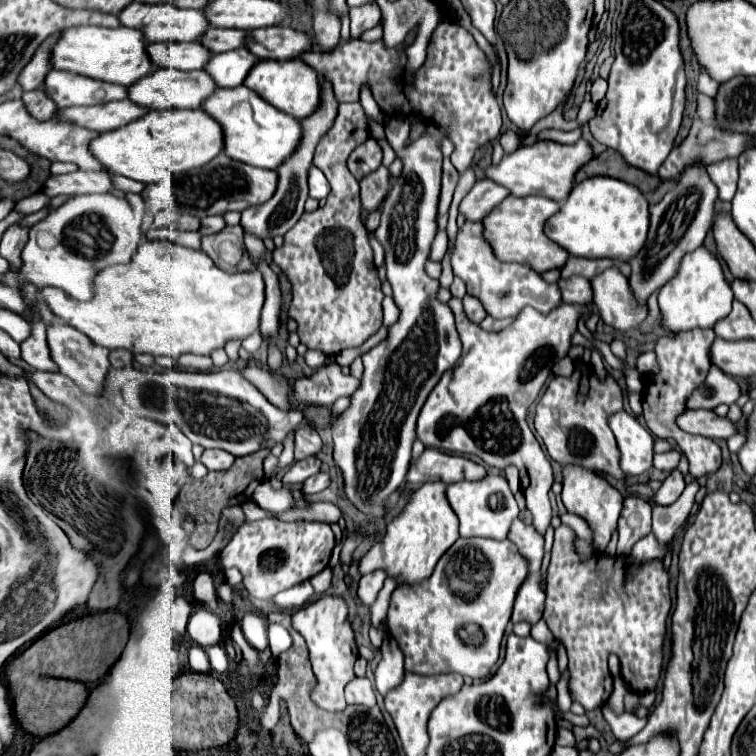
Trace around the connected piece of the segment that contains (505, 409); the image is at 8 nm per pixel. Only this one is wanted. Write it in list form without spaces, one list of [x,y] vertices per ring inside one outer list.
[[[458,298],[448,300],[448,306],[454,312],[462,348],[468,352],[462,354],[458,366],[442,374],[442,380],[438,382],[438,386],[432,390],[426,404],[422,406],[422,412],[418,416],[418,428],[416,428],[418,438],[424,442],[424,446],[430,448],[440,448],[454,454],[464,454],[464,452],[474,454],[482,458],[488,466],[506,468],[508,464],[514,464],[520,470],[520,486],[522,492],[526,492],[526,508],[532,512],[532,524],[538,534],[546,534],[552,518],[548,492],[552,488],[554,474],[546,454],[542,452],[538,440],[534,438],[532,430],[526,424],[526,414],[530,404],[538,398],[546,378],[550,376],[552,366],[556,364],[556,350],[558,350],[558,360],[568,354],[572,346],[570,340],[578,330],[578,320],[590,316],[594,312],[594,304],[580,304],[580,306],[560,304],[548,314],[540,314],[534,308],[524,308],[518,314],[518,318],[514,318],[514,322],[500,332],[484,332],[478,324],[466,320],[462,302]]]

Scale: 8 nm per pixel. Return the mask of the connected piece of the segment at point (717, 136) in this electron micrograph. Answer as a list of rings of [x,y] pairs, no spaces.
[[[696,120],[688,138],[684,138],[660,166],[658,176],[662,180],[676,178],[692,164],[712,164],[724,158],[738,158],[750,146],[750,142],[752,136],[748,134],[722,132]]]

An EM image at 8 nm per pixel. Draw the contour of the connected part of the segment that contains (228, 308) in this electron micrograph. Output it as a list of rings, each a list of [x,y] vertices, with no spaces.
[[[146,240],[138,246],[130,262],[116,264],[98,272],[94,278],[94,296],[90,302],[78,302],[58,288],[42,288],[40,294],[54,316],[86,334],[98,346],[110,350],[124,348],[134,354],[146,352],[152,356],[178,358],[184,352],[208,356],[212,350],[222,348],[232,338],[244,340],[246,336],[254,334],[260,326],[264,280],[260,272],[222,272],[200,250],[190,250],[166,240]]]

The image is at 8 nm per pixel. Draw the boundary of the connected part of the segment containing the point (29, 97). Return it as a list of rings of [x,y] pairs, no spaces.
[[[32,90],[32,92],[24,92],[22,94],[22,100],[26,104],[26,110],[30,112],[32,118],[36,120],[50,120],[52,114],[56,112],[56,106],[54,102],[40,90]]]

